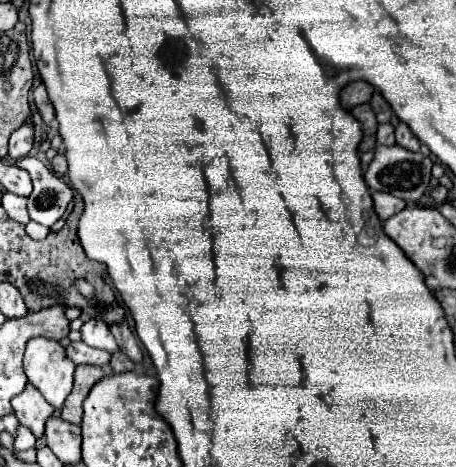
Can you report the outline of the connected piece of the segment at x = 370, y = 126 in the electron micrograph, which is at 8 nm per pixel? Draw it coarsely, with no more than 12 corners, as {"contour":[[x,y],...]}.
{"contour":[[369,104],[355,106],[351,114],[363,124],[361,150],[375,148],[377,118]]}

